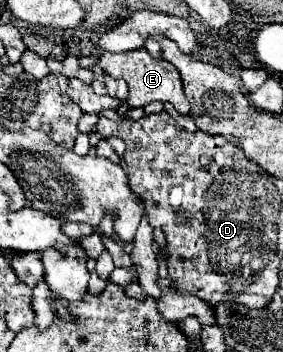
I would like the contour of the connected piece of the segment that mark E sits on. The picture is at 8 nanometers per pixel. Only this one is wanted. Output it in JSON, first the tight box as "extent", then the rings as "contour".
{"extent":[98,49,190,115],"contour":[[[138,49],[138,51],[124,51],[124,53],[102,53],[98,59],[98,65],[110,75],[110,77],[122,77],[128,83],[128,105],[130,107],[144,107],[152,101],[168,101],[174,105],[174,109],[180,115],[188,115],[190,111],[190,103],[186,99],[184,87],[182,87],[182,79],[178,69],[164,61],[164,59],[154,59],[146,49]]]}

